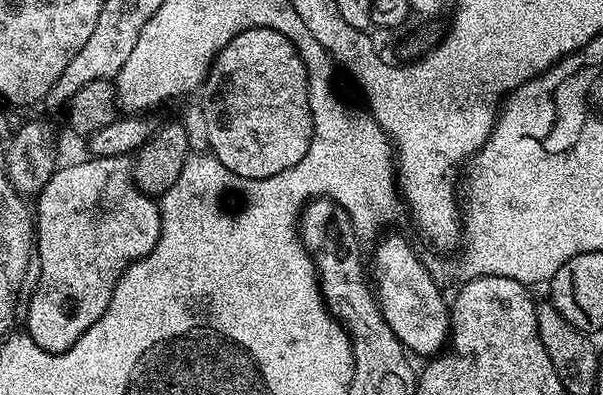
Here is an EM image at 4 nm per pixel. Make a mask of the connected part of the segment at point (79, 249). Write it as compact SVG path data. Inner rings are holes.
M126 155L111 156L110 158L89 156L86 159L86 162L73 162L70 166L63 167L62 165L57 168L46 186L35 198L35 258L36 261L41 261L41 267L37 270L37 291L30 296L29 307L25 310L24 329L31 336L31 340L35 340L35 344L39 344L41 350L52 354L58 354L71 348L75 344L75 340L79 340L79 336L83 336L83 332L87 332L87 328L91 328L91 324L95 324L95 320L99 320L99 316L103 316L103 312L107 312L107 304L111 304L111 296L115 292L121 274L142 254L149 254L151 248L155 248L161 231L160 205L137 187L133 179L132 161Z

